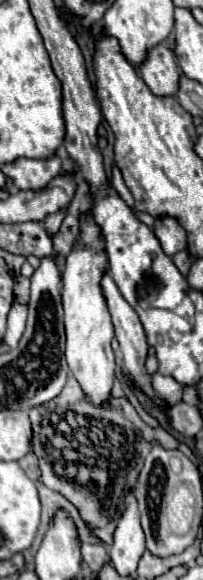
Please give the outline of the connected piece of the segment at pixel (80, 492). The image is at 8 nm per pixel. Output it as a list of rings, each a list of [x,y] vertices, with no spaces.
[[[68,376],[66,386],[56,398],[32,408],[30,420],[34,432],[32,450],[40,460],[42,482],[64,494],[80,510],[94,536],[102,538],[108,546],[122,514],[122,494],[134,488],[142,460],[150,452],[150,440],[158,440],[166,448],[178,448],[178,440],[162,428],[148,426],[128,398],[112,398],[110,408],[90,406],[82,398],[74,376]]]

